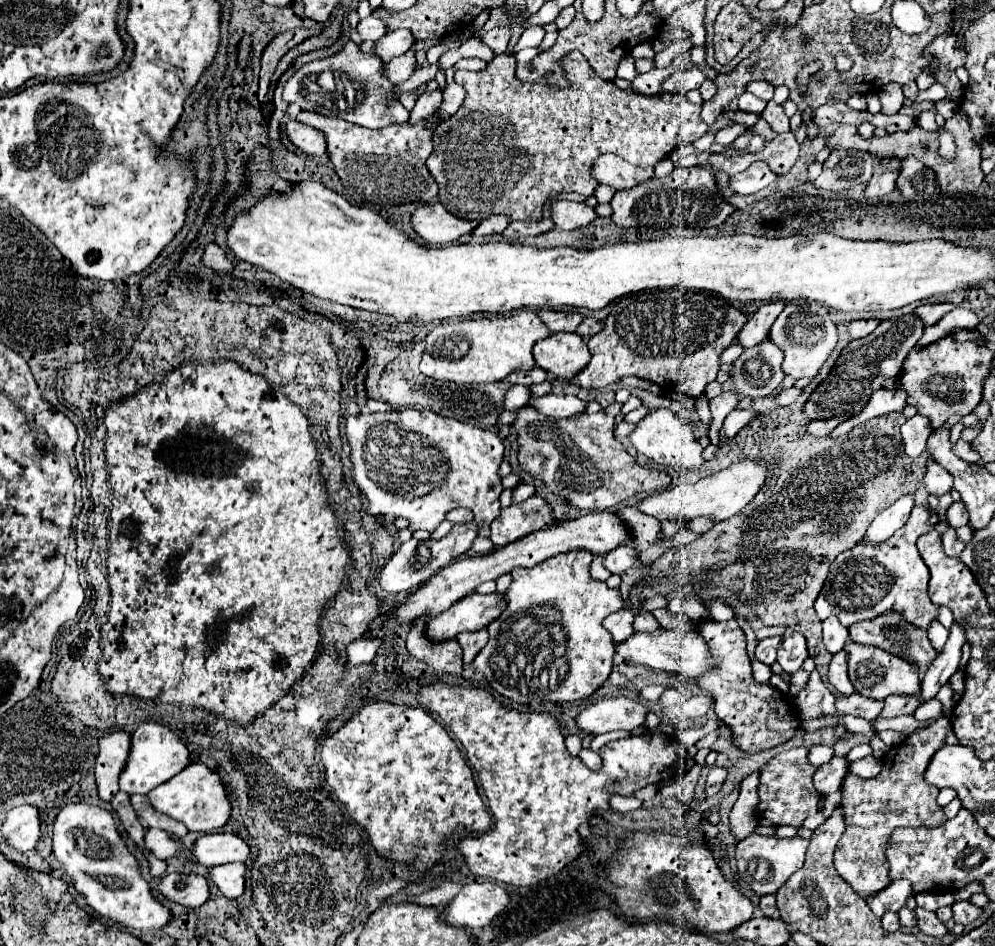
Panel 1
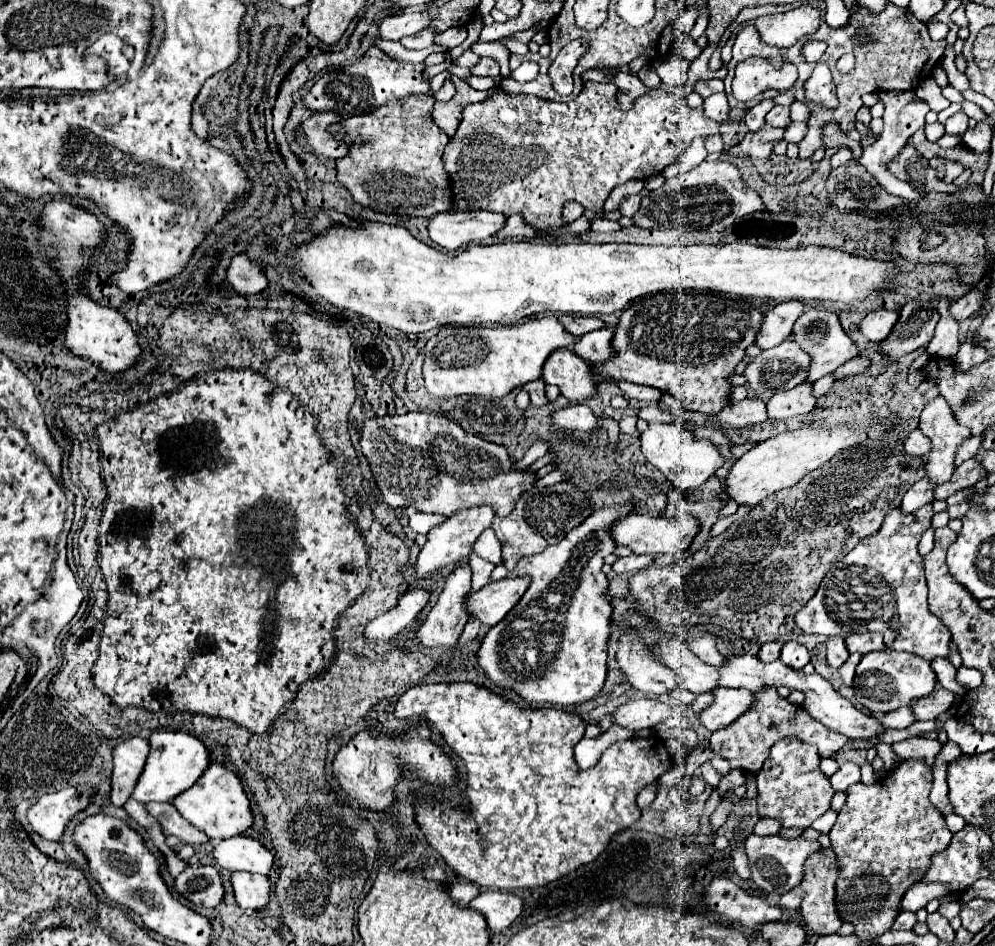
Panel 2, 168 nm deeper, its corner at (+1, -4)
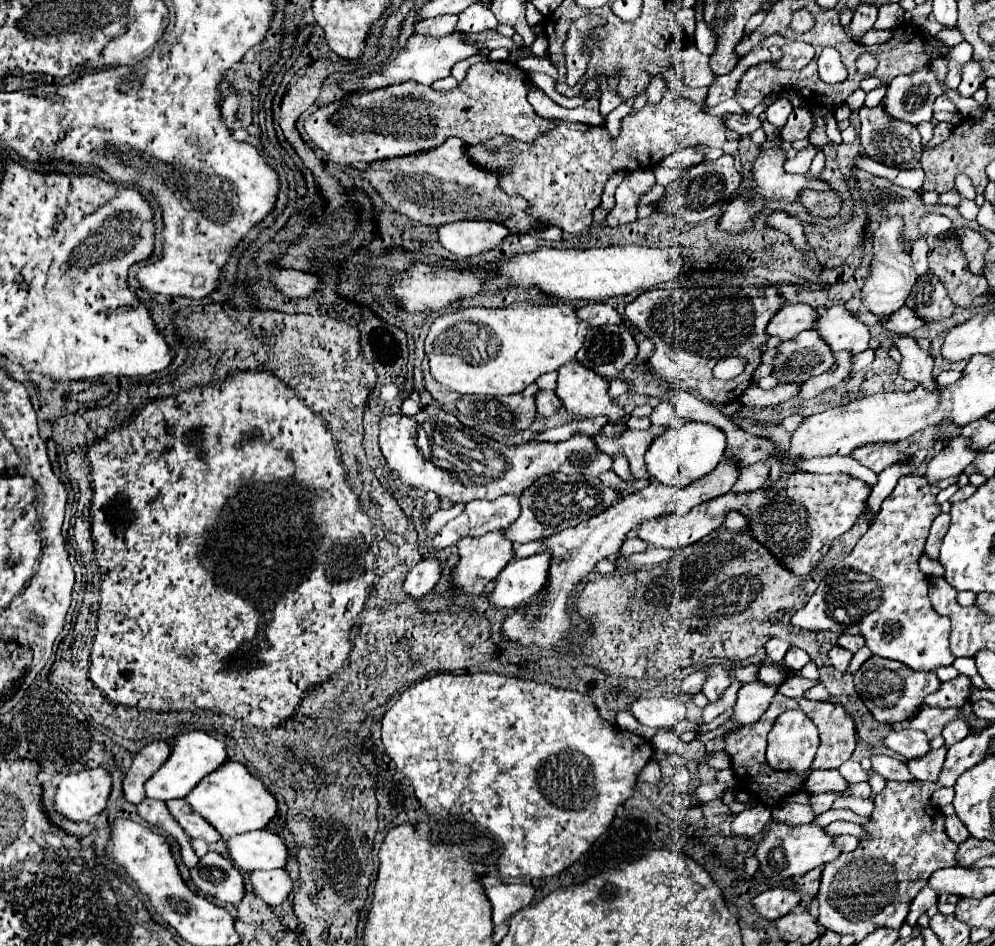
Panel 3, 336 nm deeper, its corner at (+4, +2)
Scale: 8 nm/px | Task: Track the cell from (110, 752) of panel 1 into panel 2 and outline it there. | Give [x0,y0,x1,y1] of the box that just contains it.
[110,737,148,807]

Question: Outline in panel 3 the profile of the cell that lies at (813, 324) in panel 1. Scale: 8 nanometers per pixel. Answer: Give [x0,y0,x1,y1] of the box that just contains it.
[813,305,869,353]

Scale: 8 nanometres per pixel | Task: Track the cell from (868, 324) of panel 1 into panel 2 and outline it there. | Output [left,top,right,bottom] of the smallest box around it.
[860,309,898,341]

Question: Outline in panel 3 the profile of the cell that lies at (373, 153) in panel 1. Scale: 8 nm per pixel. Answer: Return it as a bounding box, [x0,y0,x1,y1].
[361,137,539,233]

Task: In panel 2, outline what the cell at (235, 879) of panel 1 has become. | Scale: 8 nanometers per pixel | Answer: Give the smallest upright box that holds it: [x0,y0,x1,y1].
[232,871,270,909]

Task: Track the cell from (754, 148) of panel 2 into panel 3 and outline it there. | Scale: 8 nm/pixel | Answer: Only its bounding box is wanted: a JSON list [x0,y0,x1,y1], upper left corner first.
[777,107,813,141]

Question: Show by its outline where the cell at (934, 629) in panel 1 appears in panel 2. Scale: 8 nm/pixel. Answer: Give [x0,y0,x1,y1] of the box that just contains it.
[932,659,968,697]

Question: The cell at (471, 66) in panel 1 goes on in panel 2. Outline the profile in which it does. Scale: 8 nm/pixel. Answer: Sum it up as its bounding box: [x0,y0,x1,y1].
[472,57,500,77]

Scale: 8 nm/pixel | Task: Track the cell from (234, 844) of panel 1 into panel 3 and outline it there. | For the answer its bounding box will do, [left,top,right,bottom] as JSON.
[227,831,287,871]

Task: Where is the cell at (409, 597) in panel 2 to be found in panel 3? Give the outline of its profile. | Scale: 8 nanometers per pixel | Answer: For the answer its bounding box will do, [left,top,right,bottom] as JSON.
[403,559,441,597]

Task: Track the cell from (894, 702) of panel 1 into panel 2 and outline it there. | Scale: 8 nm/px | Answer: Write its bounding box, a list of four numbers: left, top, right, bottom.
[910,687,954,721]

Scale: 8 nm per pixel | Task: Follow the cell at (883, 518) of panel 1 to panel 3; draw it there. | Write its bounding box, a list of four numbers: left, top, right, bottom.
[925,435,975,485]

